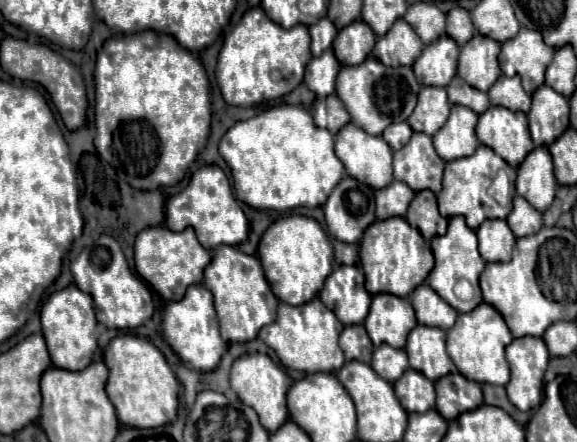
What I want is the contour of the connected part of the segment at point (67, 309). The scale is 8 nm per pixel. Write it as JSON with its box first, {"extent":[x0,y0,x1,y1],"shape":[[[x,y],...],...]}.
{"extent":[41,285,97,371],"shape":[[[69,285],[49,297],[49,301],[41,309],[41,325],[55,367],[67,371],[79,371],[91,363],[93,351],[97,347],[97,339],[95,339],[97,321],[95,321],[91,297],[87,297],[87,293],[83,293],[77,285]]]}

